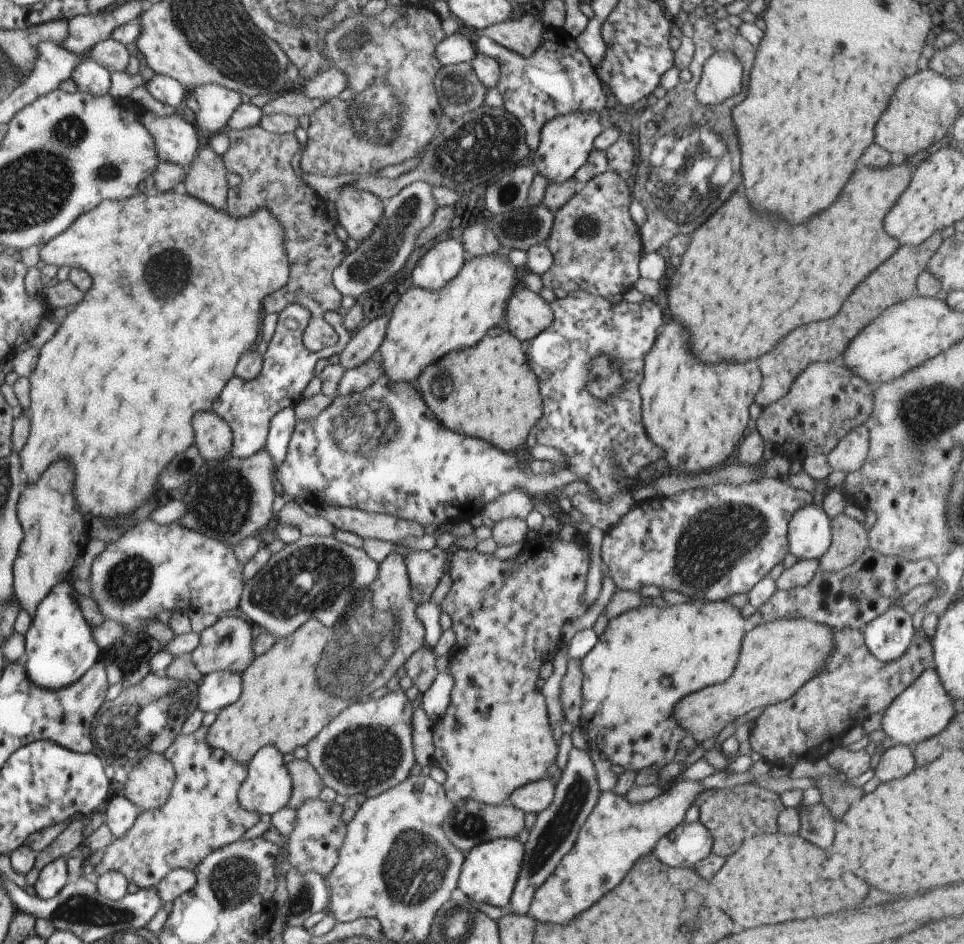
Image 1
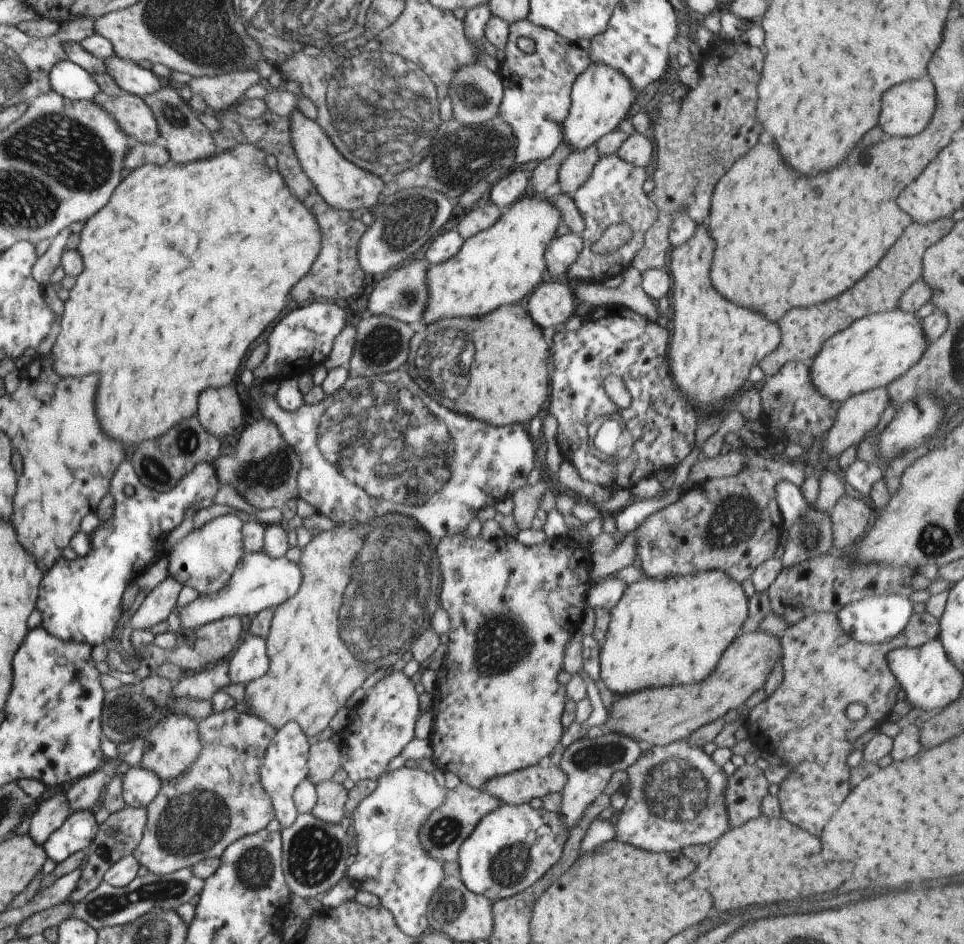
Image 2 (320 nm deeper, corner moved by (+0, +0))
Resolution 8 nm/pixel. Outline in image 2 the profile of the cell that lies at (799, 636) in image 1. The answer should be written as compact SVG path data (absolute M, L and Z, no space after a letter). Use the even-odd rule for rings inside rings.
M759 630L753 633L740 632L706 680L692 686L650 687L629 695L616 695L611 708L607 709L606 722L602 728L659 747L694 737L698 727L722 718L732 708L742 707L756 690L764 687L779 658L781 640L778 637Z

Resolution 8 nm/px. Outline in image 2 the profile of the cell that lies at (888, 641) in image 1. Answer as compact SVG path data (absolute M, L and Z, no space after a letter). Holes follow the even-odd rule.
M882 594L864 597L862 600L842 606L837 612L841 629L855 641L861 643L881 643L903 631L914 614L913 604L903 595Z

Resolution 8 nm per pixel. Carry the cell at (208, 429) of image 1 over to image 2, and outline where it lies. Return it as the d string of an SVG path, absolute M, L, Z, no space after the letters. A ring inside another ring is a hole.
M234 386L206 388L198 400L198 418L202 426L219 439L243 424L244 408Z

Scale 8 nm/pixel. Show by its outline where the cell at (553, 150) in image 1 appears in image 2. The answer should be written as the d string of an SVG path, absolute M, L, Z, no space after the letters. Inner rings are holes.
M600 61L591 62L573 84L570 112L563 122L562 143L569 144L574 151L581 151L597 143L626 117L636 100L636 94L631 80L622 71Z

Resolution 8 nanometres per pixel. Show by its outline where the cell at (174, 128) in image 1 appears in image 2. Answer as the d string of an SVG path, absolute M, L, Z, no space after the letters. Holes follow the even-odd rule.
M98 91L92 101L116 121L122 132L136 142L154 143L160 135L155 114L141 96L126 92L120 96L110 96Z

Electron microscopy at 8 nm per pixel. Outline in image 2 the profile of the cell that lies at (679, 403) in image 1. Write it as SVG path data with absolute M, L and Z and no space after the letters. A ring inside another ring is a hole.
M697 224L693 237L673 248L668 267L674 302L668 371L683 397L703 414L722 408L724 398L738 397L749 385L747 378L752 366L780 344L776 322L764 320L760 312L750 308L730 304L720 292L714 292L710 284L714 246L708 226Z

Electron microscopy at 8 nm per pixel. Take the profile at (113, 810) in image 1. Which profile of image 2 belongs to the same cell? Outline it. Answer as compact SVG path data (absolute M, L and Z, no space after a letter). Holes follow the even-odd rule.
M140 766L130 767L121 775L125 803L133 807L147 807L163 785L155 772Z

